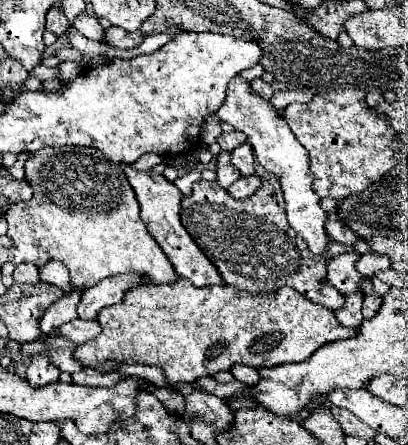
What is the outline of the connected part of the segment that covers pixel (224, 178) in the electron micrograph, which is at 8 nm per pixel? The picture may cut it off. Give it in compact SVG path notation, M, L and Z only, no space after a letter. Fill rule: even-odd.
M220 152L216 158L216 182L222 188L228 188L238 178L240 178L240 172L236 170L236 166L230 160L230 152Z

